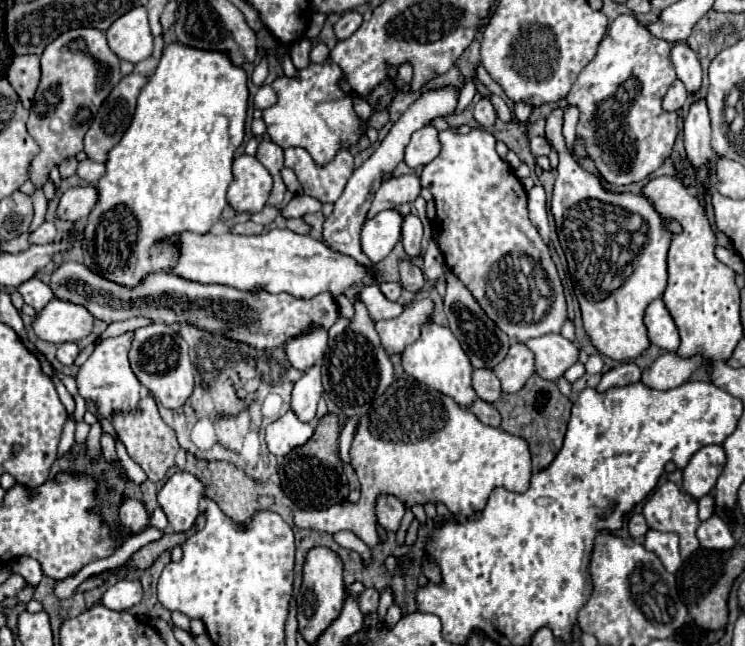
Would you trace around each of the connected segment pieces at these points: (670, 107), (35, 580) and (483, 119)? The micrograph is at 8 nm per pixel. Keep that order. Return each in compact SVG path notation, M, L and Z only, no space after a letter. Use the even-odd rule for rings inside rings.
M677 79L677 81L673 81L671 89L665 93L661 105L663 105L663 109L667 109L671 113L671 111L681 111L685 107L685 103L687 103L687 89Z
M19 557L19 559L15 559L11 565L13 565L13 571L17 571L19 575L23 575L25 581L27 581L33 589L35 589L35 587L39 585L39 581L43 579L43 573L41 573L39 563L37 563L35 559L31 559L31 557Z
M481 99L475 105L475 121L487 129L487 127L493 127L495 119L497 119L497 115L495 115L495 109L493 109L491 101L489 99Z

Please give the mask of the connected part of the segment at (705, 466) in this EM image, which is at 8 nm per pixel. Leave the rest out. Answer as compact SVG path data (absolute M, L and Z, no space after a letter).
M707 445L699 449L689 465L683 469L683 487L695 499L711 493L715 489L715 481L723 471L727 461L725 449L721 445Z

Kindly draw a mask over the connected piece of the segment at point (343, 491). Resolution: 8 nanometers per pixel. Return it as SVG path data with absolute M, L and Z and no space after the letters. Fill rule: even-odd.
M327 413L319 419L317 429L313 437L301 445L299 449L293 449L283 457L279 465L279 477L281 477L281 489L287 493L287 497L305 511L321 511L331 505L347 501L349 487L347 487L347 475L343 471L343 463L339 459L339 419L335 413Z

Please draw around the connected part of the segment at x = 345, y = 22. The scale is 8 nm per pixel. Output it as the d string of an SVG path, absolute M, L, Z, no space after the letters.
M347 11L347 13L343 13L341 19L339 19L337 25L335 25L335 37L337 37L337 39L347 39L347 37L351 37L351 35L359 29L361 23L363 23L363 15L361 15L361 13L357 13L357 11Z

